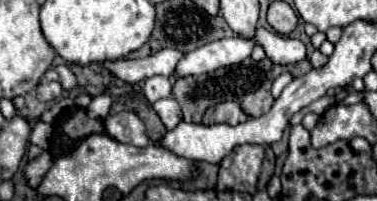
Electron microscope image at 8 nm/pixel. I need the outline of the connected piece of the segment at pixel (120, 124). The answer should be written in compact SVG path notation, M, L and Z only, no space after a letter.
M122 111L116 115L108 115L104 121L104 127L106 127L106 133L120 143L128 143L136 147L148 145L144 123L138 119L136 113Z

